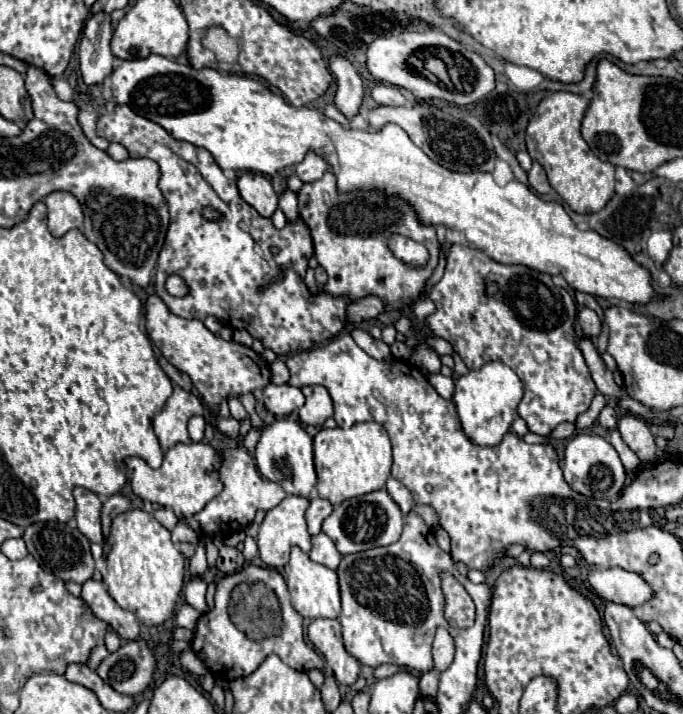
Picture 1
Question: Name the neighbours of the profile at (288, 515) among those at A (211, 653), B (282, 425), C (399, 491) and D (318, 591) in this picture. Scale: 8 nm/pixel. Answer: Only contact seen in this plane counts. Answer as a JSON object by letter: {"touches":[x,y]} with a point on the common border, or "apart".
{"A":{"touches":[271,567]},"B":{"touches":[298,494]},"C":"apart","D":{"touches":[290,552]}}

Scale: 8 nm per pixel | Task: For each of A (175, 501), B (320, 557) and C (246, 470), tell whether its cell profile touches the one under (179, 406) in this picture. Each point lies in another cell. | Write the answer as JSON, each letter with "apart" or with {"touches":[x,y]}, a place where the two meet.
{"A":{"touches":[176,444]},"B":"apart","C":"apart"}

